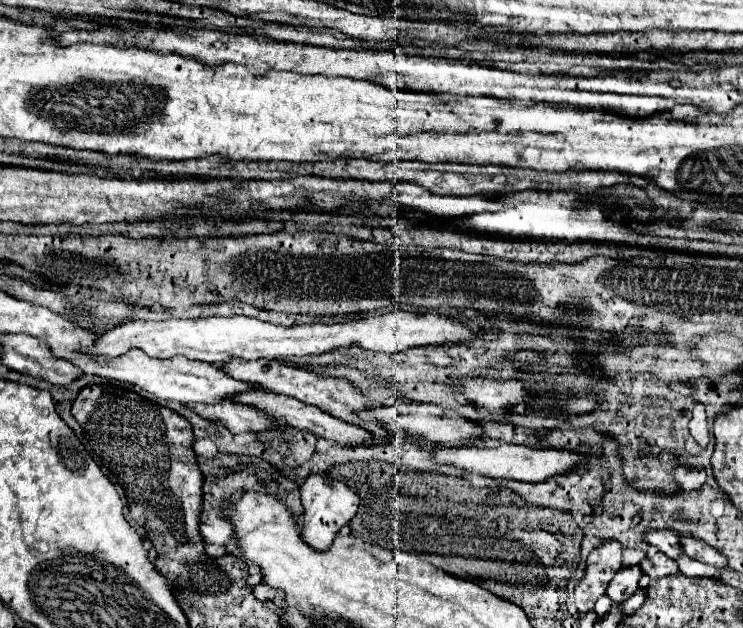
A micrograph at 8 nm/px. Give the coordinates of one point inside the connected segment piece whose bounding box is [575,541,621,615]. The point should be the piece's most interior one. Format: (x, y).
(603, 562)

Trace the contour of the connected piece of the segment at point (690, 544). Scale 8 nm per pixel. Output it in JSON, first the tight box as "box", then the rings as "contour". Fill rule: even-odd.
{"box":[681,537,727,569],"contour":[[[681,537],[681,543],[683,543],[683,549],[685,549],[685,553],[689,555],[689,557],[693,557],[693,559],[697,559],[697,561],[701,561],[701,563],[707,563],[707,565],[713,565],[713,567],[717,567],[717,569],[721,569],[721,567],[727,567],[727,559],[719,553],[719,551],[715,551],[713,547],[709,547],[707,543],[703,543],[703,541],[699,541],[699,539],[687,539],[687,537]]]}

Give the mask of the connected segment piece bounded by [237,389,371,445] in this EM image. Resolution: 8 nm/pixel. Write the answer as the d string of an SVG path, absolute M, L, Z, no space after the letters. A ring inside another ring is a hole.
M255 389L253 393L241 393L241 397L237 397L239 403L245 403L245 405L251 405L259 411L265 411L267 415L291 425L291 427L297 427L297 429L305 429L305 431L311 431L315 433L317 437L325 437L325 439L331 439L339 445L357 445L357 441L367 441L371 439L369 433L365 429L359 429L357 425L351 425L351 423L343 423L341 419L317 409L317 407L311 407L311 405L305 405L305 403L299 403L297 399L289 399L285 395L275 395L275 393L267 393L263 389Z

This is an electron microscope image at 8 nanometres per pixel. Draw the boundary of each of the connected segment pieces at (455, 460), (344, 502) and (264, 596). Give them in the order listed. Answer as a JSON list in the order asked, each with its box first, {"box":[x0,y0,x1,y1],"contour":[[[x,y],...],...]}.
[{"box":[433,445,583,483],"contour":[[[499,445],[495,449],[437,447],[433,451],[433,461],[439,465],[455,465],[455,467],[471,471],[471,473],[481,473],[481,475],[489,475],[489,477],[507,477],[507,479],[517,479],[517,481],[531,481],[531,483],[539,483],[539,481],[545,481],[549,477],[563,475],[581,459],[583,459],[581,455],[571,453],[571,451],[531,449],[531,447],[523,447],[523,445]]]},{"box":[301,475,359,551],"contour":[[[309,475],[301,485],[301,505],[303,505],[303,525],[301,537],[315,551],[325,551],[333,545],[335,535],[355,517],[359,507],[359,497],[341,481],[329,479],[327,475]]]},{"box":[253,584,284,607],"contour":[[[261,584],[253,587],[253,594],[259,600],[271,600],[275,602],[278,607],[283,607],[284,603],[284,593],[269,587],[266,584]]]}]

